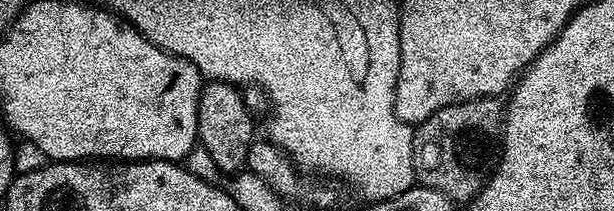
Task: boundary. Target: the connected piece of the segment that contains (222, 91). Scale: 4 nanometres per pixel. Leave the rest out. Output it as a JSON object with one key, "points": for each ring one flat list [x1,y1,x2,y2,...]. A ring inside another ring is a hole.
{"points":[[206,81,201,88,199,112,197,113,197,137,199,144,211,152,218,170,222,175,233,176,246,165,249,146,255,141,253,118,249,106,232,82]]}

